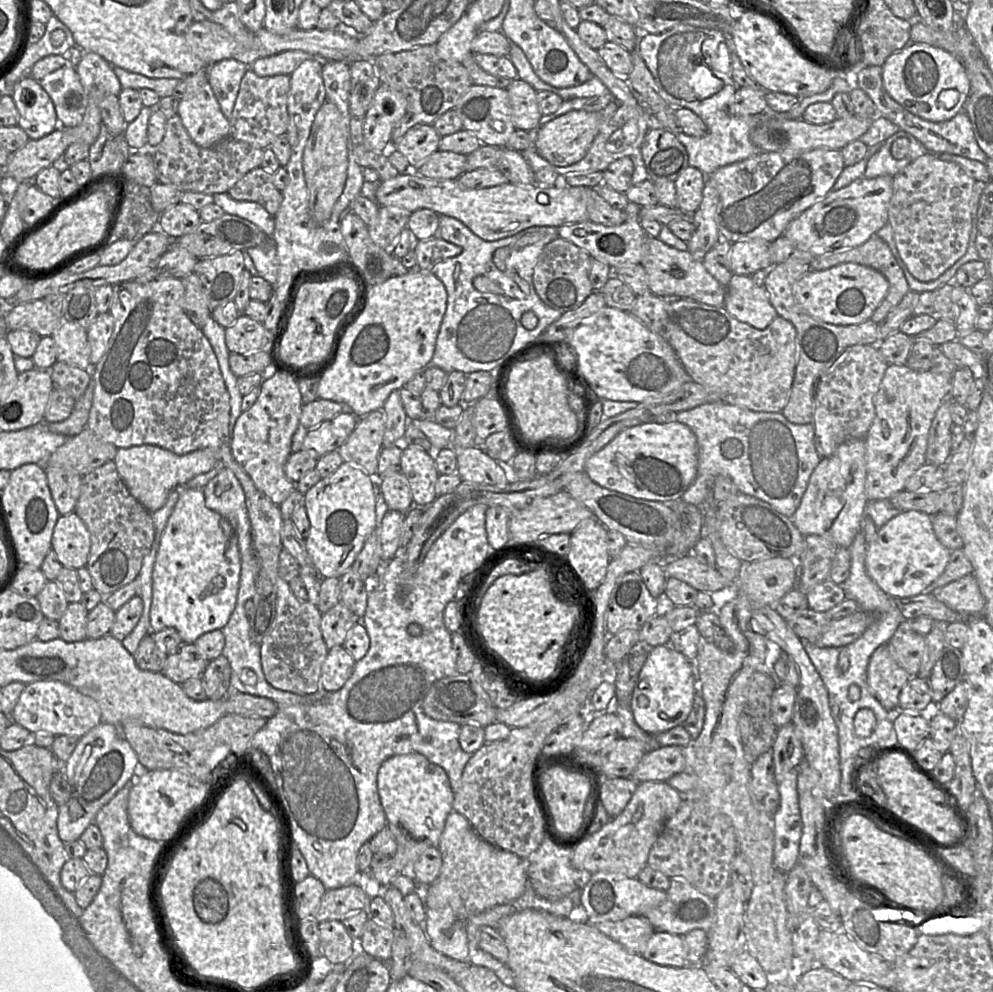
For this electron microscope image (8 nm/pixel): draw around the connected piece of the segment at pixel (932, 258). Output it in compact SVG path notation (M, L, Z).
M933 152L916 158L893 177L888 223L893 229L900 258L916 279L922 282L936 280L966 253L972 227L971 198L975 182L960 165L942 160Z

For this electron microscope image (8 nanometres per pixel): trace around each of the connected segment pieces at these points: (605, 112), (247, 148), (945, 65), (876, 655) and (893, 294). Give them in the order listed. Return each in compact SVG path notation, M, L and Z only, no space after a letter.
M613 100L600 111L572 110L549 121L538 134L538 153L558 167L566 167L579 162L589 150L602 120L615 113L620 104L617 100Z
M178 115L167 119L162 142L150 149L159 182L182 191L211 195L228 192L245 174L261 167L264 154L264 149L230 136L209 148L200 147L193 142Z
M910 43L890 55L882 66L888 94L912 114L928 121L946 121L964 110L970 81L962 61L950 52L925 43Z
M888 644L880 645L872 654L868 670L868 684L872 693L889 712L897 712L899 694L910 679L892 657Z
M873 234L871 238L862 245L844 249L840 252L832 251L821 256L813 256L811 262L811 269L816 271L826 270L833 266L847 262L858 263L874 268L881 272L888 280L888 292L885 298L883 299L882 303L878 306L878 308L874 311L873 315L870 318L874 322L879 324L887 316L887 314L900 303L900 301L903 299L906 293L910 290L903 270L899 266L896 258L894 257L887 243L876 234Z

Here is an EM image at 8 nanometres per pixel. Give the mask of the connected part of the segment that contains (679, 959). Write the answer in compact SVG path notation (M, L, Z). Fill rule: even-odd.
M655 932L641 956L661 966L683 968L688 965L687 948L682 936Z

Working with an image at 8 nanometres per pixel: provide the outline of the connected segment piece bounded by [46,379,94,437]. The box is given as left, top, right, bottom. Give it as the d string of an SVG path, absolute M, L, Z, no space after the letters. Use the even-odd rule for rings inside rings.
M92 379L83 395L75 400L71 415L61 422L46 423L48 429L53 433L68 437L74 436L85 429L92 404L93 391L94 381Z

